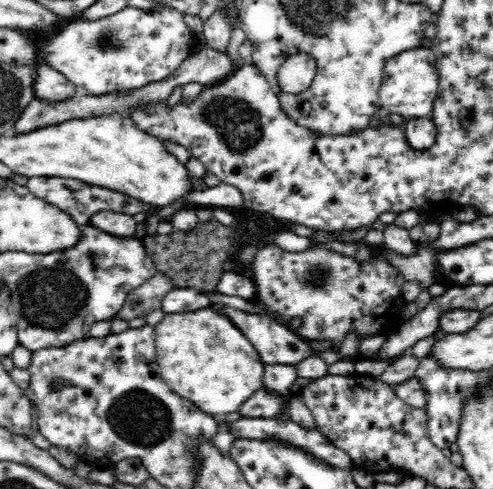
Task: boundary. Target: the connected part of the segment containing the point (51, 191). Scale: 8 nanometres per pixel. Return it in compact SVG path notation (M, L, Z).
M32 176L32 178L28 178L26 186L34 196L67 212L79 225L88 225L90 217L100 211L133 215L144 210L143 202L137 198L95 184L84 183L81 180L65 179L58 176Z

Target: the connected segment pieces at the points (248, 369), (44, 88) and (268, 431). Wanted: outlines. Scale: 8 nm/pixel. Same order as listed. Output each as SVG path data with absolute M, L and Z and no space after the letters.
M214 307L185 313L166 313L154 326L159 373L166 384L200 411L215 418L238 412L255 392L263 388L265 364L258 351L228 316Z
M46 61L35 66L34 96L48 101L63 101L75 95L75 85Z
M240 417L240 419L231 422L229 424L229 429L232 434L234 434L234 438L250 438L250 440L254 440L254 438L258 440L278 440L281 442L285 442L288 445L300 447L302 449L306 449L308 453L314 455L320 461L324 461L324 463L342 468L342 469L352 469L352 461L349 457L349 454L343 451L342 448L336 448L327 438L324 436L316 426L312 426L312 428L306 428L305 426L300 426L296 424L291 419L280 419L280 417L275 418L258 418L258 417Z

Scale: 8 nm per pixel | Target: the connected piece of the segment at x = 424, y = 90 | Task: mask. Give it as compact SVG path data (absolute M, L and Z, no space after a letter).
M423 47L402 52L387 60L379 89L380 104L384 108L388 108L390 112L406 118L431 118L439 91L436 60L437 58L431 50Z

